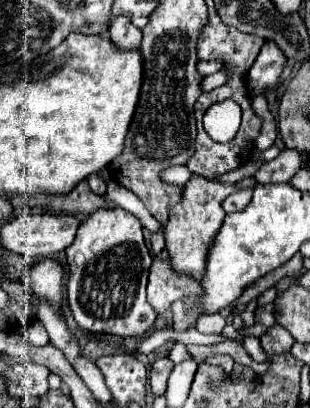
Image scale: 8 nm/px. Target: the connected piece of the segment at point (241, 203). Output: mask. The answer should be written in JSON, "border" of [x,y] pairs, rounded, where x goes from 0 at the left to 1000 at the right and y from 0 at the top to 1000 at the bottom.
{"border":[[[790,463],[790,468],[765,468],[752,478],[739,478],[726,493],[719,493],[719,512],[732,522],[765,522],[765,517],[784,517],[797,507],[797,498],[810,493],[810,463]]]}

